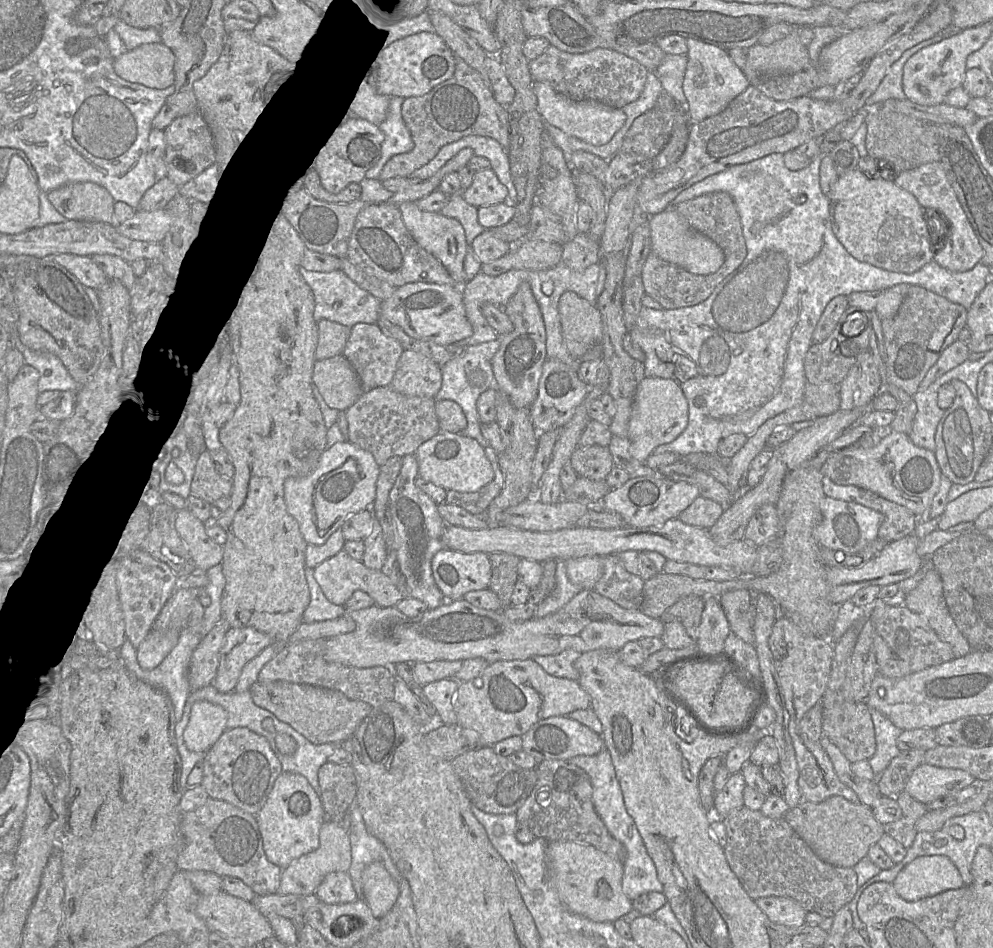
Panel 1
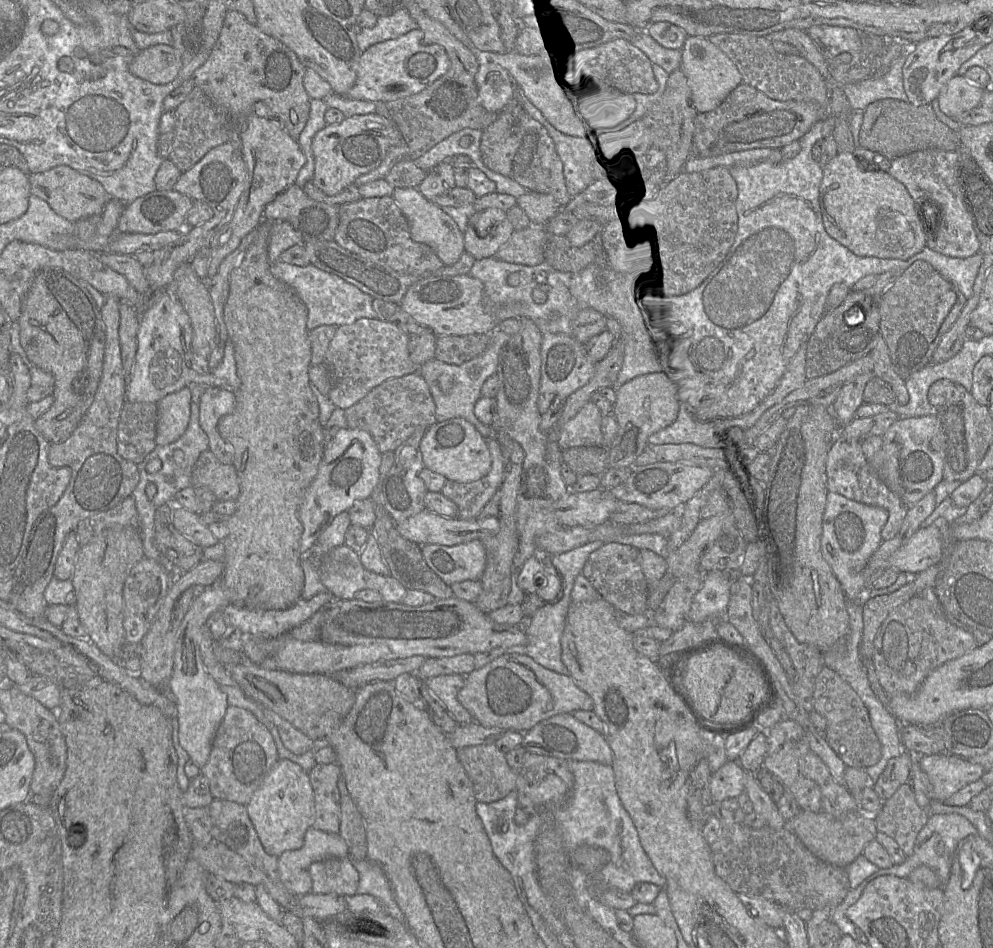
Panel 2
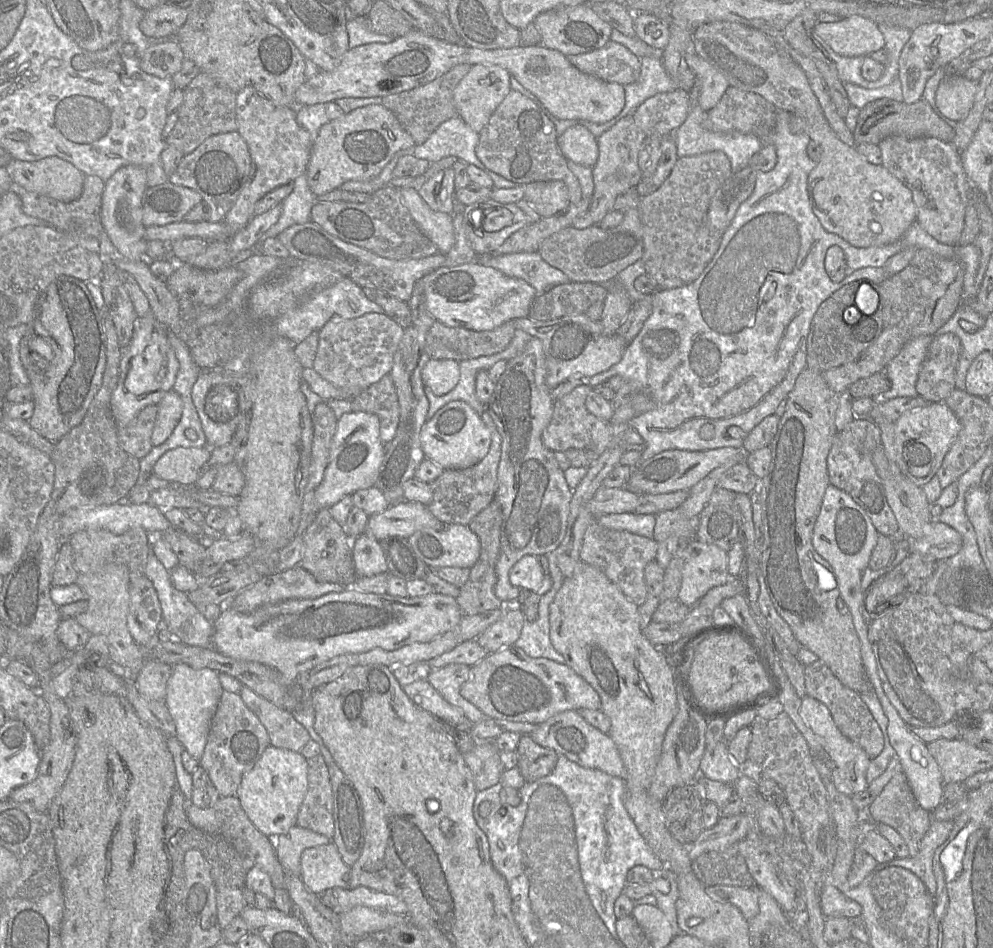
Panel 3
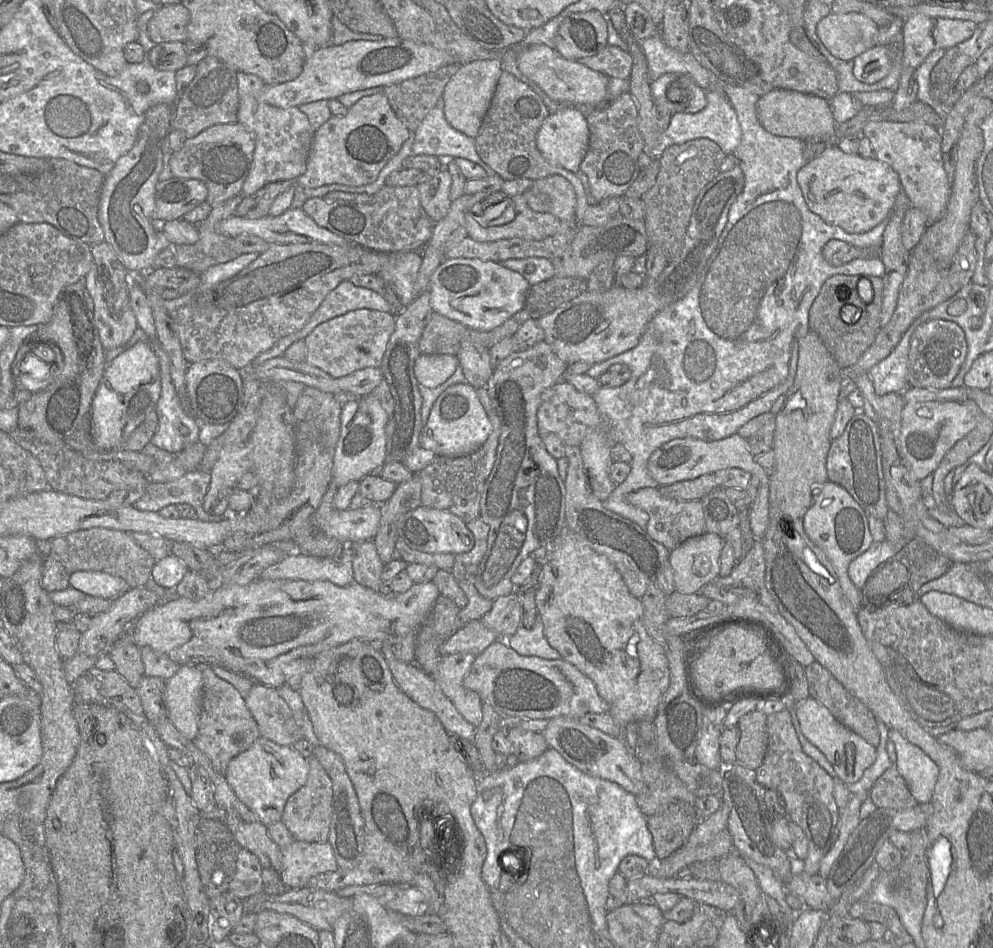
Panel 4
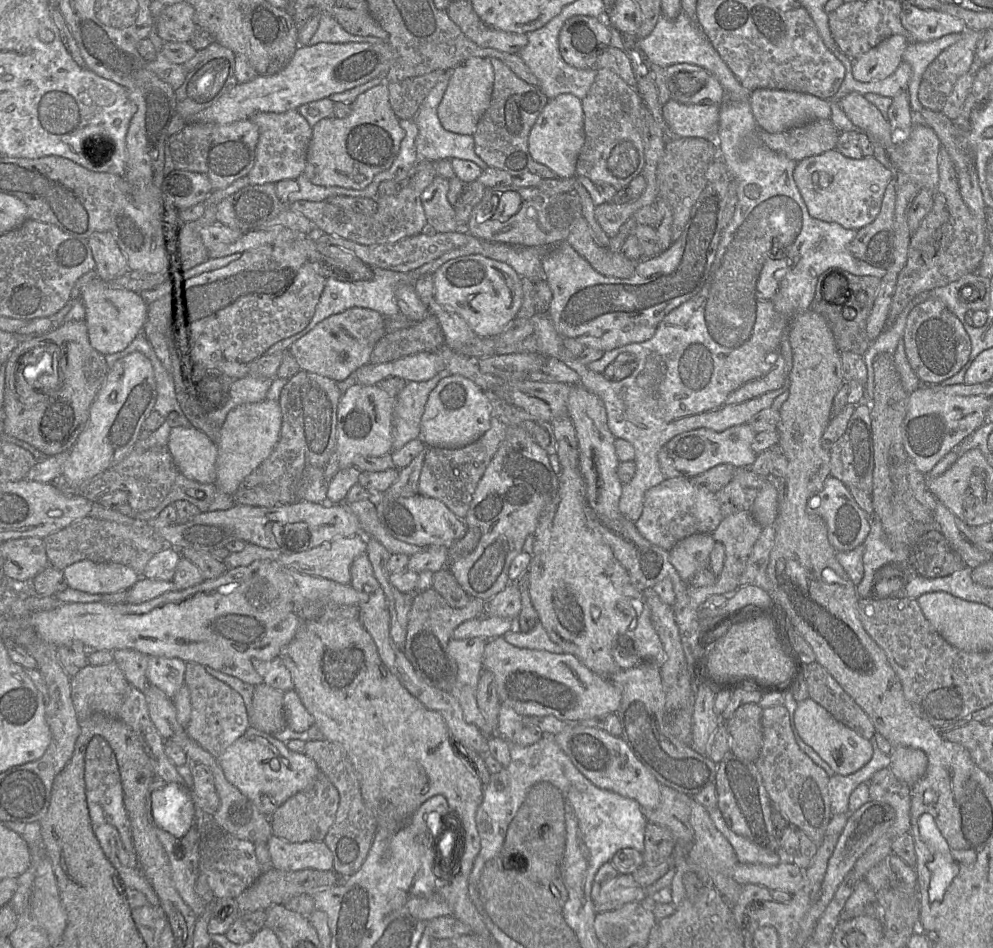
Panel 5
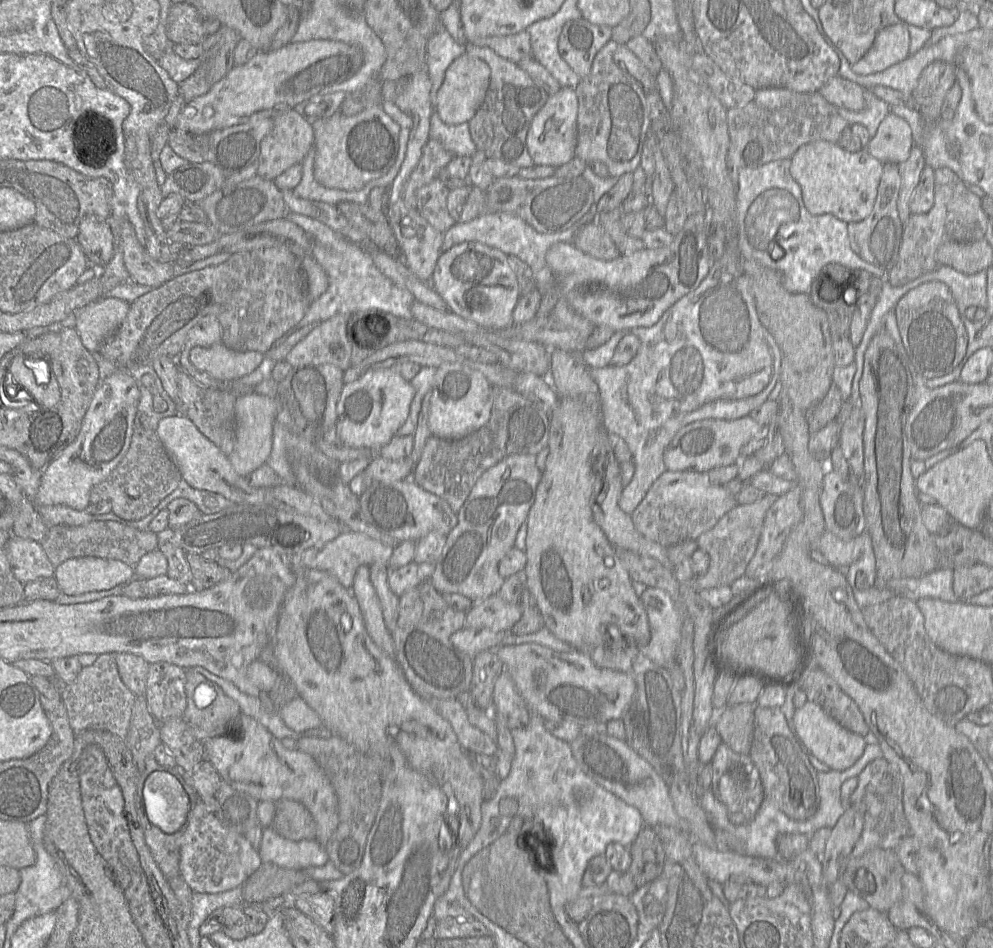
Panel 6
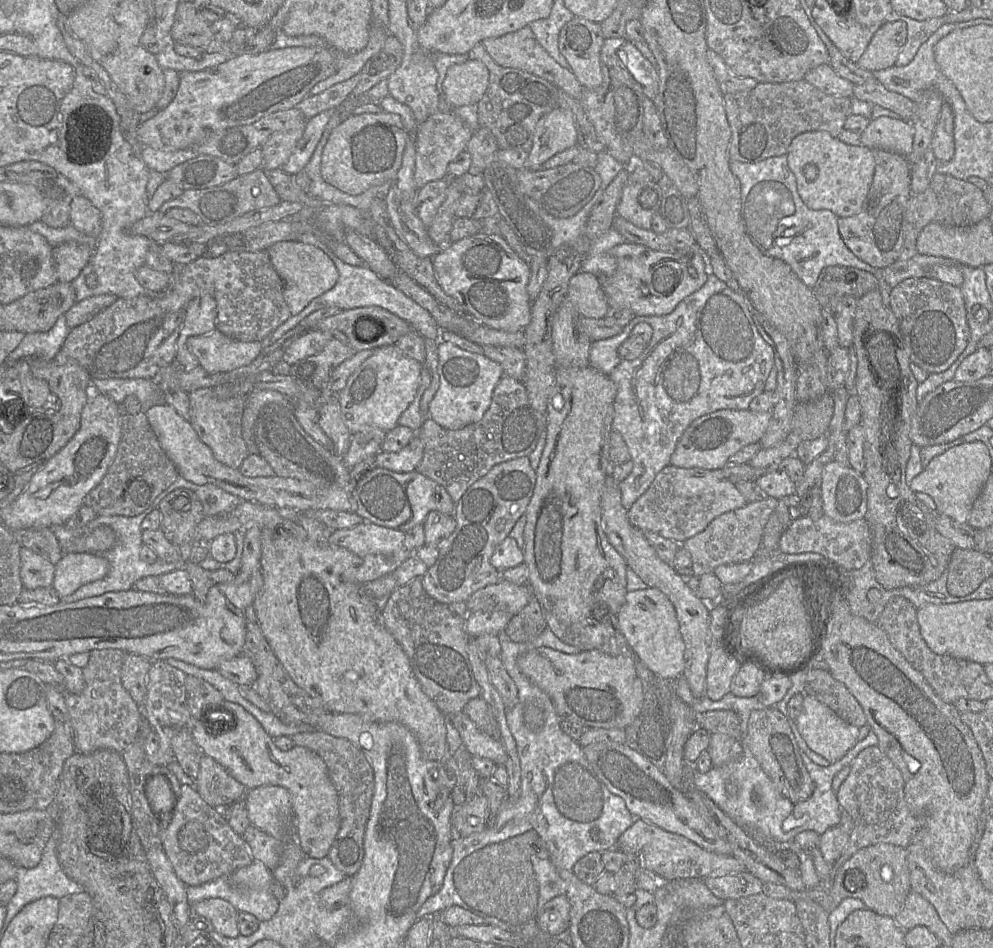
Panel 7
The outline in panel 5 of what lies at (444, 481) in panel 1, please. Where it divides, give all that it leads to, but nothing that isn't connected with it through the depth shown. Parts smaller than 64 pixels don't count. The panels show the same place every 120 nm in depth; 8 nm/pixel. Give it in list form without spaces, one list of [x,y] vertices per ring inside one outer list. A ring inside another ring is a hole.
[[[451,374],[441,379],[430,393],[418,439],[426,447],[461,448],[479,439],[489,427],[490,409],[483,390],[466,377]]]

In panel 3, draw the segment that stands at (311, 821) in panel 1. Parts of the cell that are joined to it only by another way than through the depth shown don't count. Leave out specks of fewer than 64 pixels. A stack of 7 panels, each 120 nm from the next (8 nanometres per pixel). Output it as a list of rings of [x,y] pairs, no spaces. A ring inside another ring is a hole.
[[[268,746],[239,784],[236,797],[254,826],[271,839],[296,825],[299,808],[308,787],[308,762],[299,752]]]

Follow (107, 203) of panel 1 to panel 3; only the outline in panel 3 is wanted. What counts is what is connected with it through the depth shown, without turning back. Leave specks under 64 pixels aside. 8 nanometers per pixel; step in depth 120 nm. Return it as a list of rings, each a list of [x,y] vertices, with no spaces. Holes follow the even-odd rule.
[[[50,156],[38,161],[12,159],[6,171],[14,183],[62,202],[77,199],[83,190],[85,174],[70,162]]]

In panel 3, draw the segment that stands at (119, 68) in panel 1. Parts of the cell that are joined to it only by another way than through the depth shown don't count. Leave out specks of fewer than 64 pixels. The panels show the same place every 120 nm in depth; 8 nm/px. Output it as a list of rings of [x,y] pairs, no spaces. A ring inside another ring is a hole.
[[[177,40],[150,45],[140,57],[140,68],[158,78],[168,78],[182,67],[184,53]]]

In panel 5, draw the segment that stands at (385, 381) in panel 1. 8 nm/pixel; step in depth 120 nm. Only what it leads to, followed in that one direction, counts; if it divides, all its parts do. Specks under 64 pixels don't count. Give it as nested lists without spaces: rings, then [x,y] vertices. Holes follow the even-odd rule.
[[[353,307],[317,324],[289,347],[301,370],[341,382],[358,368],[370,363],[377,342],[386,334],[386,318],[368,308]]]

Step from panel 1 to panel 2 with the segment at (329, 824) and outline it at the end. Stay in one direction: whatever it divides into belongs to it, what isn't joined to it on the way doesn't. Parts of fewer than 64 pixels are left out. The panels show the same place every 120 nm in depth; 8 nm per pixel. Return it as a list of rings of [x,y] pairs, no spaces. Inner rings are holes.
[[[309,827],[301,848],[285,851],[277,858],[279,877],[286,889],[299,897],[311,892],[309,867],[312,863],[347,856],[348,847],[338,833]]]

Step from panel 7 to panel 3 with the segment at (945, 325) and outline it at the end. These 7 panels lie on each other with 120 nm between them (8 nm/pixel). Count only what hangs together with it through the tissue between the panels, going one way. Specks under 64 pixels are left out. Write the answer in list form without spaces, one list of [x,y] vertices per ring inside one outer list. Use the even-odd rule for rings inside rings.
[[[953,333],[935,334],[919,370],[916,390],[928,402],[944,402],[955,388],[961,341]]]

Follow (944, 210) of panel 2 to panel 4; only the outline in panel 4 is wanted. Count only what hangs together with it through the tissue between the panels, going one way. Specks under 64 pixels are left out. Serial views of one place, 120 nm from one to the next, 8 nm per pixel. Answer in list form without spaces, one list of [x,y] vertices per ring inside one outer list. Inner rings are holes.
[[[871,121],[864,126],[862,135],[870,141],[876,159],[888,164],[898,174],[903,193],[912,207],[920,209],[926,215],[927,225],[938,222],[945,214],[952,190],[943,166],[941,130],[924,122]]]

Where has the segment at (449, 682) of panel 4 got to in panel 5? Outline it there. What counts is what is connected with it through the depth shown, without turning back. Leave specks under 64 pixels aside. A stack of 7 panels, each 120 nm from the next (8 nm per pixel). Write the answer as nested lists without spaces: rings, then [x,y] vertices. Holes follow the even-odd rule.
[[[476,637],[464,640],[450,639],[448,652],[457,665],[457,676],[450,694],[457,699],[464,720],[482,731],[485,719],[478,708],[476,691],[480,674],[486,639]]]

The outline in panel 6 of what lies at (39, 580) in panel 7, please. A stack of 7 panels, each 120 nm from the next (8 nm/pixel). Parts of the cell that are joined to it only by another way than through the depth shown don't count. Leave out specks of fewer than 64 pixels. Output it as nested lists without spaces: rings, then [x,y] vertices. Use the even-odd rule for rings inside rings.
[[[12,536],[5,549],[13,575],[21,583],[54,575],[55,568],[39,542]]]

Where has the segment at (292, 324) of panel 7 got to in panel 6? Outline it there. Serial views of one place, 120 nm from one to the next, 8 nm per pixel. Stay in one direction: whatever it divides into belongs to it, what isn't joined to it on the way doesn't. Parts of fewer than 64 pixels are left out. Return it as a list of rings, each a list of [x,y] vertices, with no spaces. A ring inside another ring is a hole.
[[[289,212],[286,218],[301,227],[313,240],[312,256],[325,270],[329,285],[318,299],[310,303],[303,319],[275,340],[272,347],[280,346],[291,334],[308,324],[322,323],[343,313],[376,309],[406,320],[413,319],[410,308],[415,301],[414,296],[381,273],[366,248],[314,218],[293,212]]]

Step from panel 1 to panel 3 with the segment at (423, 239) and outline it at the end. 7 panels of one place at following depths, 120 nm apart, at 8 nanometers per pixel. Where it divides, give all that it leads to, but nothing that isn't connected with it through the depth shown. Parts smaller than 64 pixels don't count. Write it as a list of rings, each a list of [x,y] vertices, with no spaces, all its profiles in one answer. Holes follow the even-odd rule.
[[[402,188],[400,196],[418,228],[446,255],[455,244],[452,215],[434,211],[412,188]]]

